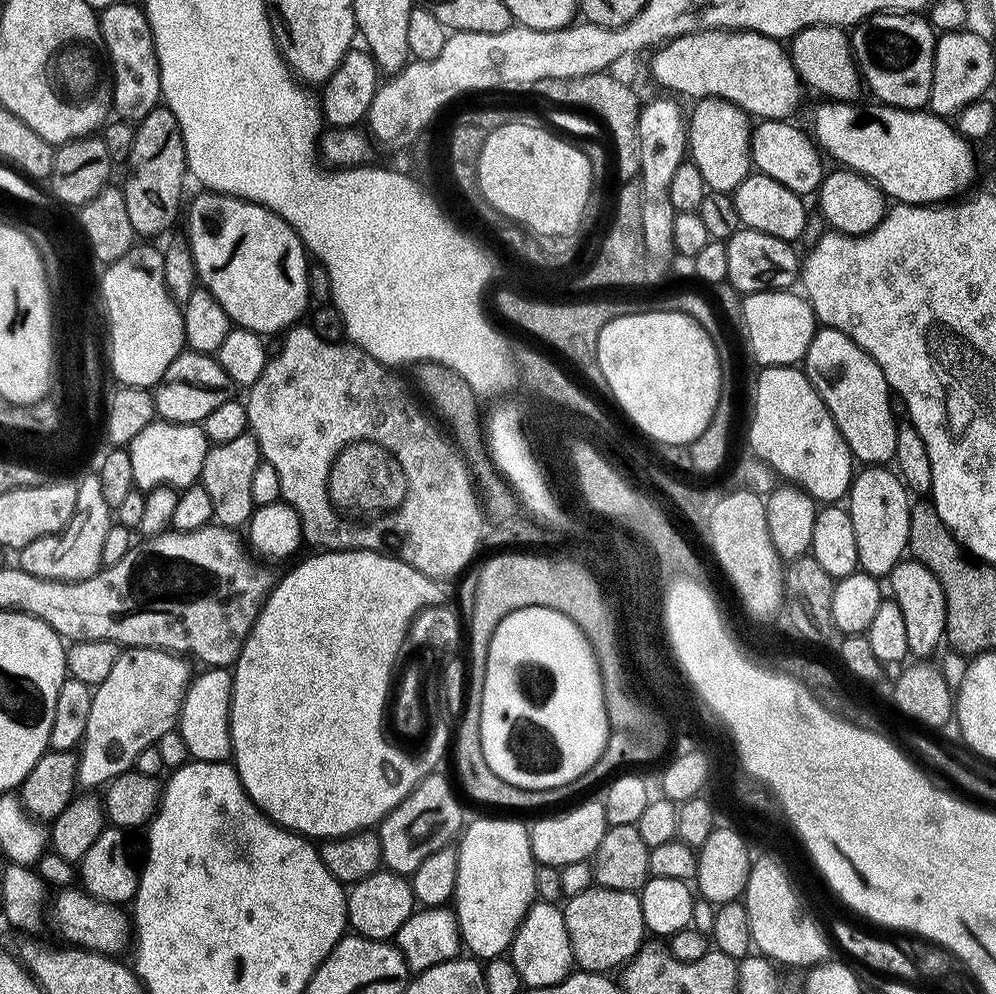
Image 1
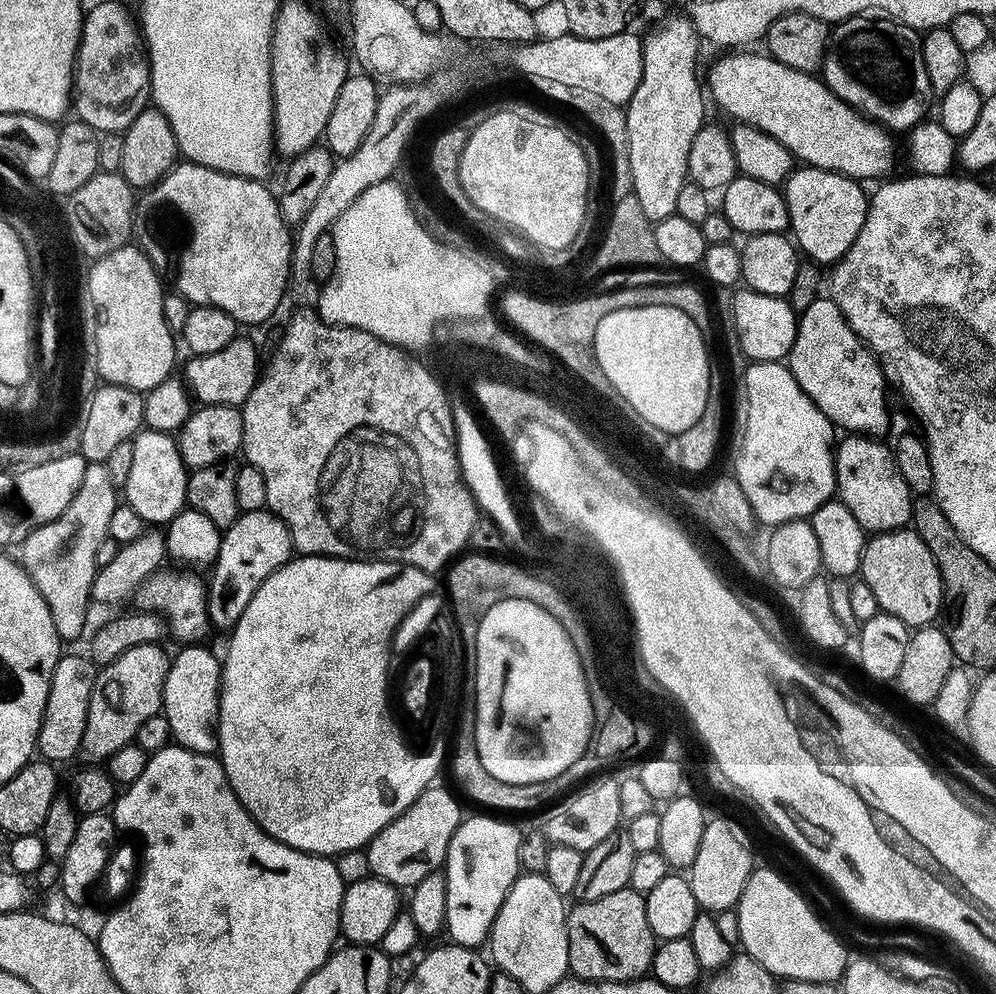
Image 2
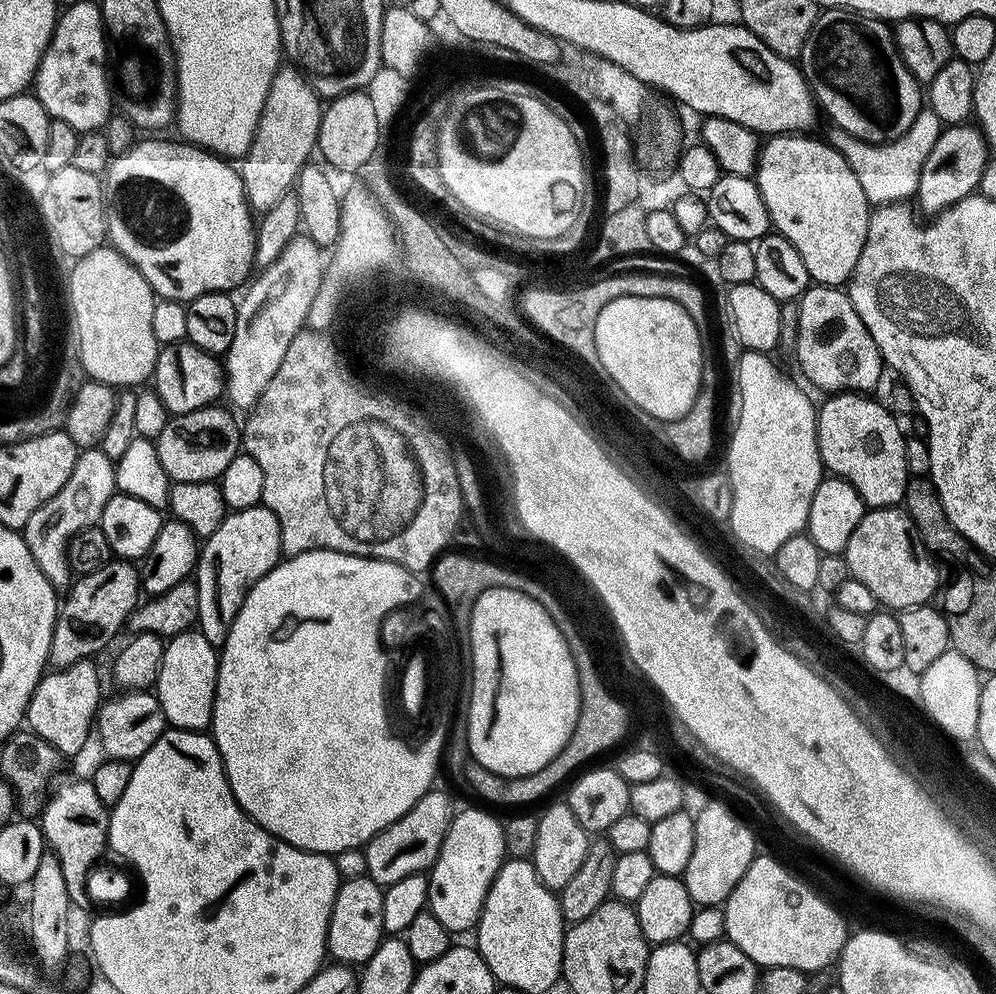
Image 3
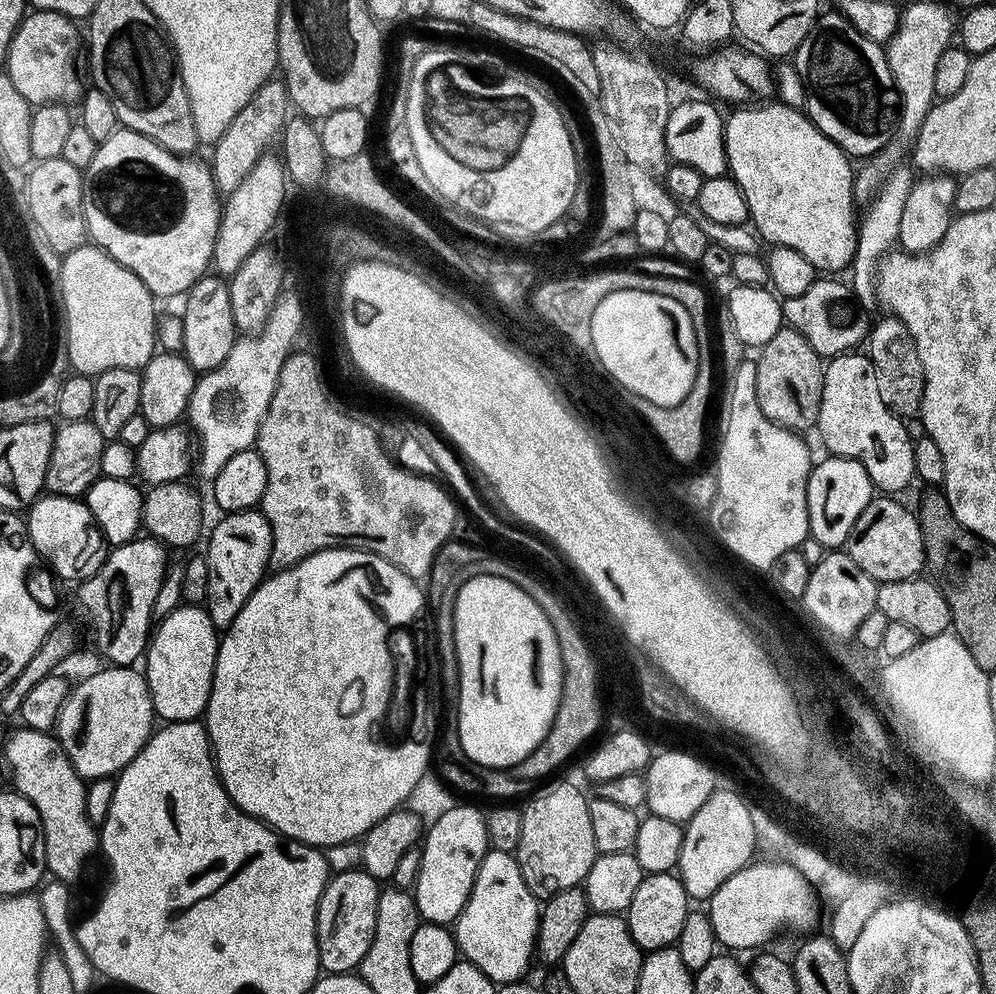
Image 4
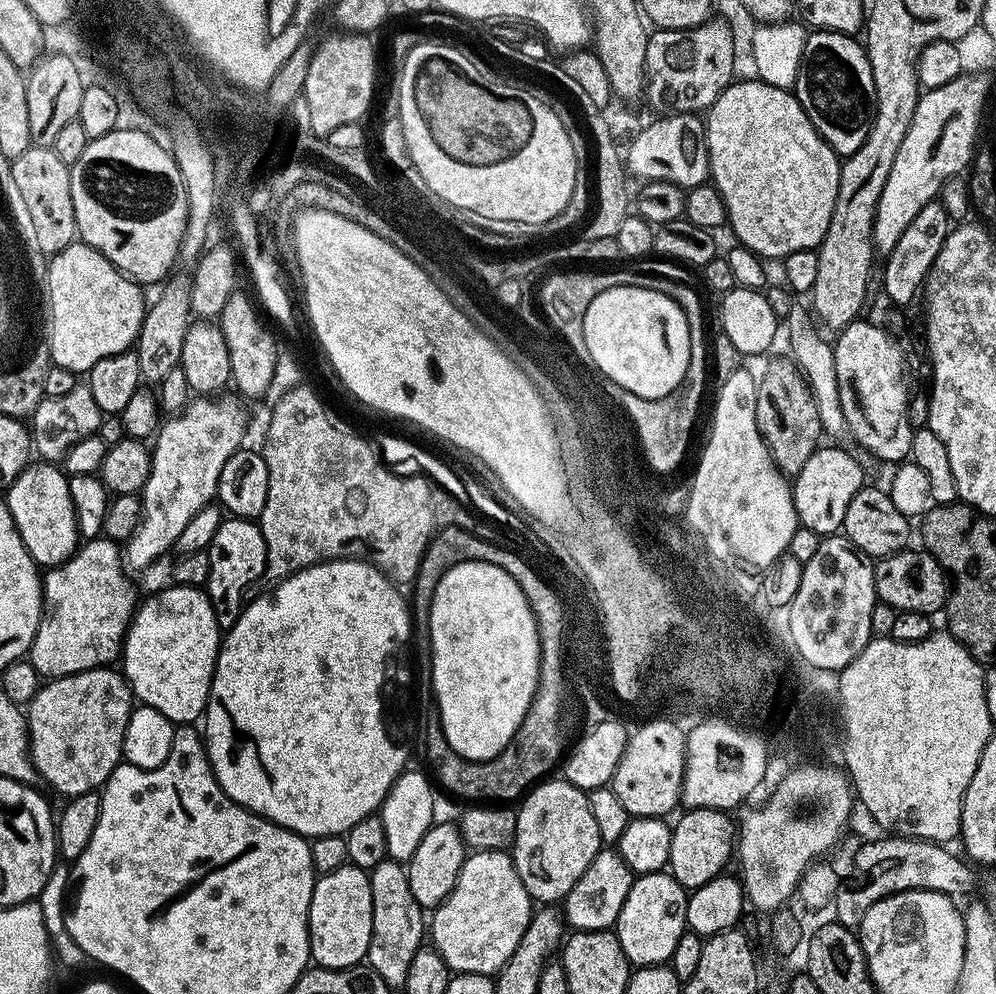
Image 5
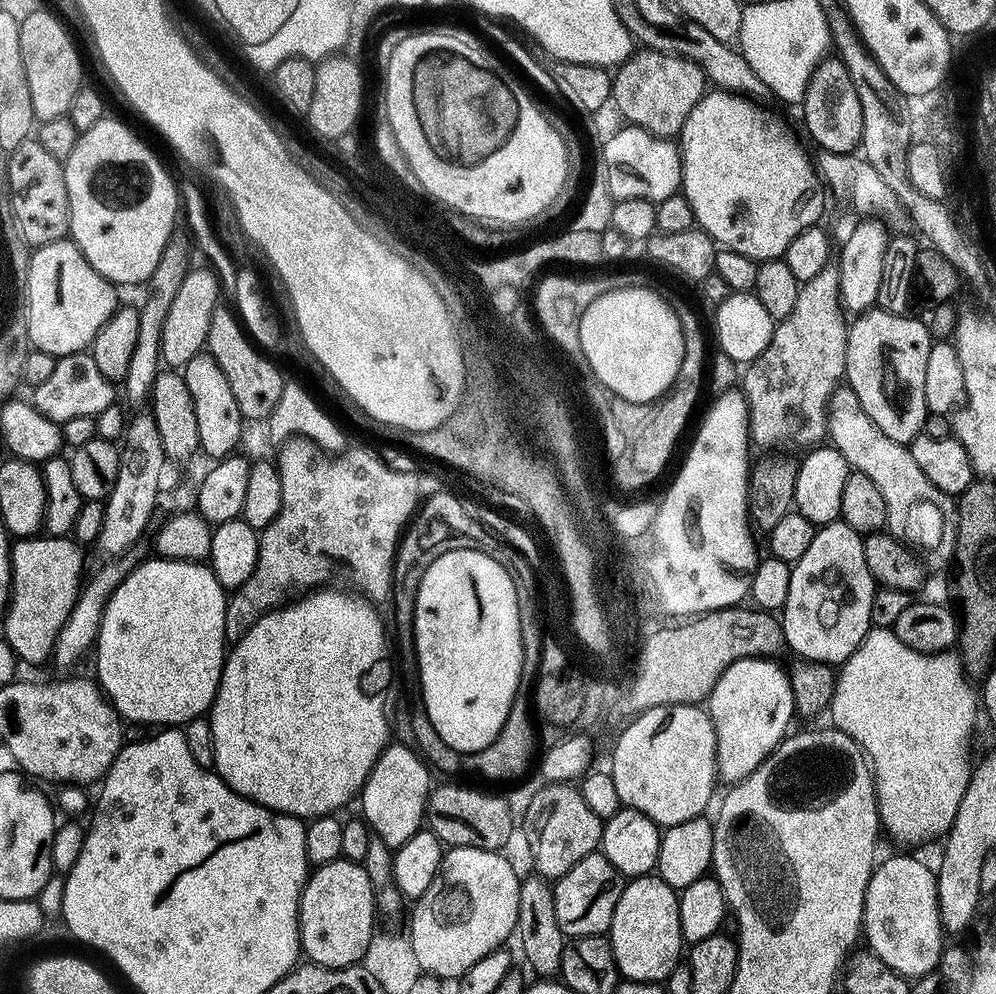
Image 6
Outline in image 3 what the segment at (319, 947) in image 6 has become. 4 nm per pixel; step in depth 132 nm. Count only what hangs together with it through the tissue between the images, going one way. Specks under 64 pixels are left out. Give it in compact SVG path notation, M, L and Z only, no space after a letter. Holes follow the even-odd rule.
M369 875L341 883L338 894L334 898L334 910L330 910L328 927L327 955L335 963L345 966L363 966L378 950L386 936L382 926L383 897L384 888L375 884Z

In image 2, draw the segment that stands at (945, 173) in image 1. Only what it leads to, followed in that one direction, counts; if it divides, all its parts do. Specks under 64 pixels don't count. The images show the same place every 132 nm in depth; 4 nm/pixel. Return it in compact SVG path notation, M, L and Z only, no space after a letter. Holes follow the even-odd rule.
M756 50L729 51L726 54L729 56L722 57L721 60L709 70L708 80L706 76L706 88L710 93L711 103L713 100L713 102L716 103L726 115L733 116L733 121L741 124L749 124L758 130L762 130L766 134L770 134L770 138L778 138L778 142L782 142L782 146L786 146L786 150L790 150L797 161L803 162L809 168L821 168L827 172L837 172L843 176L849 176L850 179L857 182L876 179L876 181L879 181L881 178L888 178L893 175L892 167L896 164L896 144L892 141L895 140L893 133L889 132L887 128L881 128L880 125L875 124L873 120L866 119L862 113L855 112L846 102L842 102L842 98L835 96L835 94L833 94L833 92L831 92L831 90L824 84L823 79L821 79L819 75L810 72L799 72L790 66L786 66L782 62L772 59L772 57L767 54L761 54L761 56L759 56L758 53L752 51Z

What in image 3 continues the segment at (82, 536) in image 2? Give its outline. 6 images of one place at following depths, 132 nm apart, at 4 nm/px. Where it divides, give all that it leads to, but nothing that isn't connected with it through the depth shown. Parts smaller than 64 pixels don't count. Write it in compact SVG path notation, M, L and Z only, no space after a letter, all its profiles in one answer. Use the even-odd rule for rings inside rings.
M99 447L85 448L77 455L70 478L30 518L22 529L24 541L28 543L30 554L36 560L36 565L45 574L69 571L69 541L77 533L91 529L99 521L100 514L106 502L117 495L116 466L113 460L100 451Z

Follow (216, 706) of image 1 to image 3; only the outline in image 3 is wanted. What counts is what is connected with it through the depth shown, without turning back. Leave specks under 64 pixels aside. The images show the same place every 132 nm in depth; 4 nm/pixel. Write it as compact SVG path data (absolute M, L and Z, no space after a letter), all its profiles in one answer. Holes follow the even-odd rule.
M199 630L183 632L165 643L160 669L156 675L154 695L171 727L202 732L211 725L212 707L216 697L217 663L217 649L210 642L206 642Z

